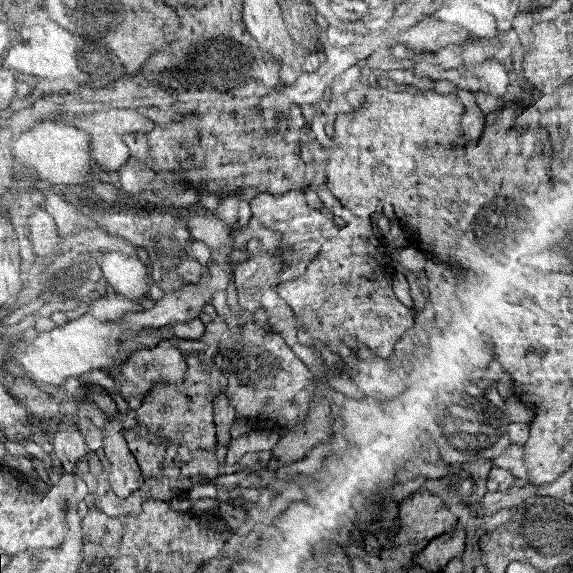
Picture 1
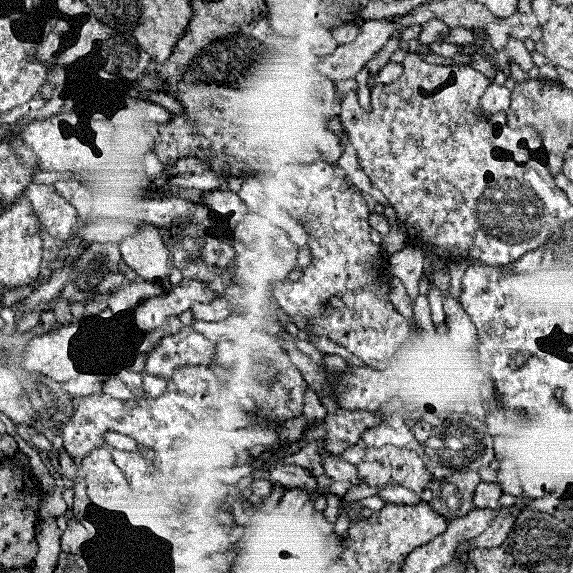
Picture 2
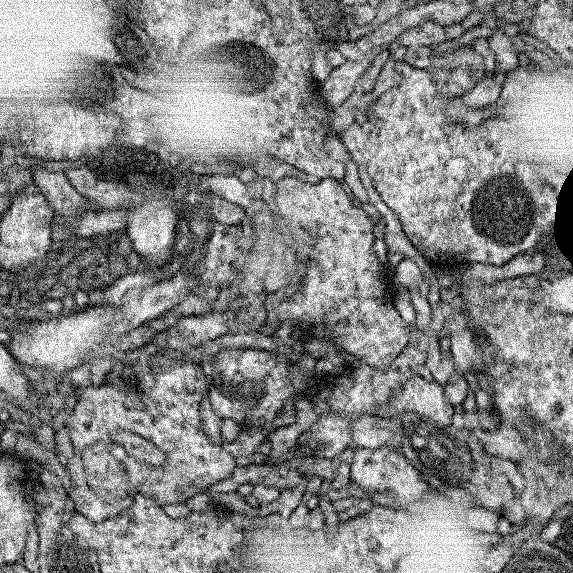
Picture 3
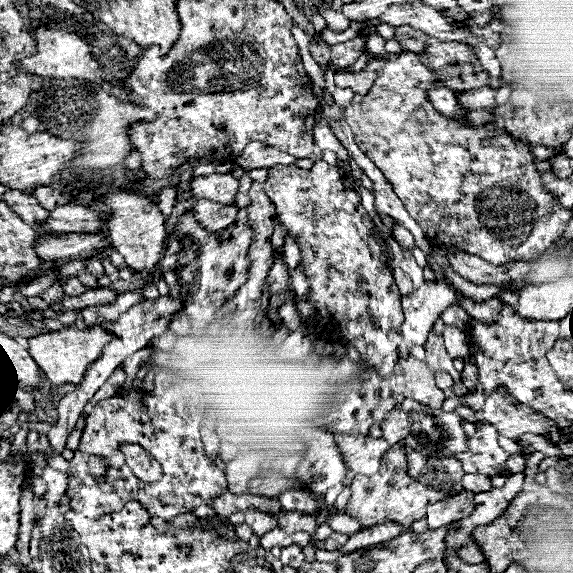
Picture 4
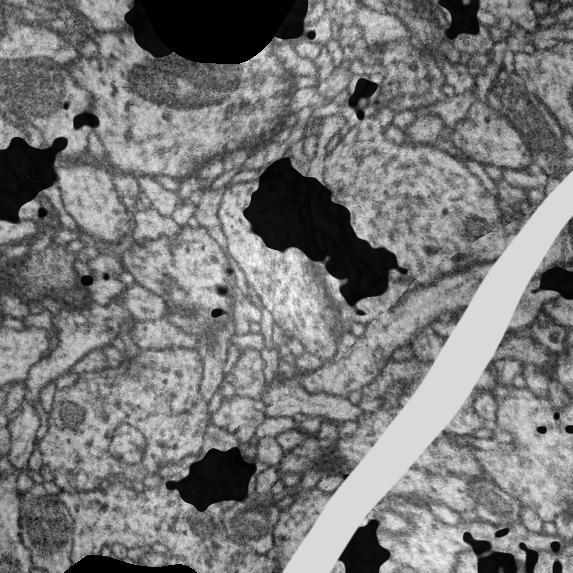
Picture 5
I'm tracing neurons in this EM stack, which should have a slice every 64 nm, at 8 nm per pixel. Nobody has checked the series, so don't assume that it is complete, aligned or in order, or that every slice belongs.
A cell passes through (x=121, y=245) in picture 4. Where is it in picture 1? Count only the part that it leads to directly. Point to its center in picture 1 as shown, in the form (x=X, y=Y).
(x=127, y=277)

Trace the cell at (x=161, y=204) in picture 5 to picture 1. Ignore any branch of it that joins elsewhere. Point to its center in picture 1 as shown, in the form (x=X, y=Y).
(x=215, y=234)

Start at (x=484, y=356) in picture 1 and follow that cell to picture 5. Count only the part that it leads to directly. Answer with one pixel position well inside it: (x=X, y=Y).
(x=486, y=403)

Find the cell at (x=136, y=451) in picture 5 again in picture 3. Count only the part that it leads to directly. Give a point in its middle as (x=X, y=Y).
(x=144, y=450)

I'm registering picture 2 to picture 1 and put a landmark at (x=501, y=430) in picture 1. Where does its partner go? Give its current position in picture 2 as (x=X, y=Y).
(x=487, y=445)

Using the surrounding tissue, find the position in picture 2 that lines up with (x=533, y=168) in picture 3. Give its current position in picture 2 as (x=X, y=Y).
(x=543, y=177)

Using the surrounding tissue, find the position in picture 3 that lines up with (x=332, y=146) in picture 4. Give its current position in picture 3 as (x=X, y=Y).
(x=340, y=161)

